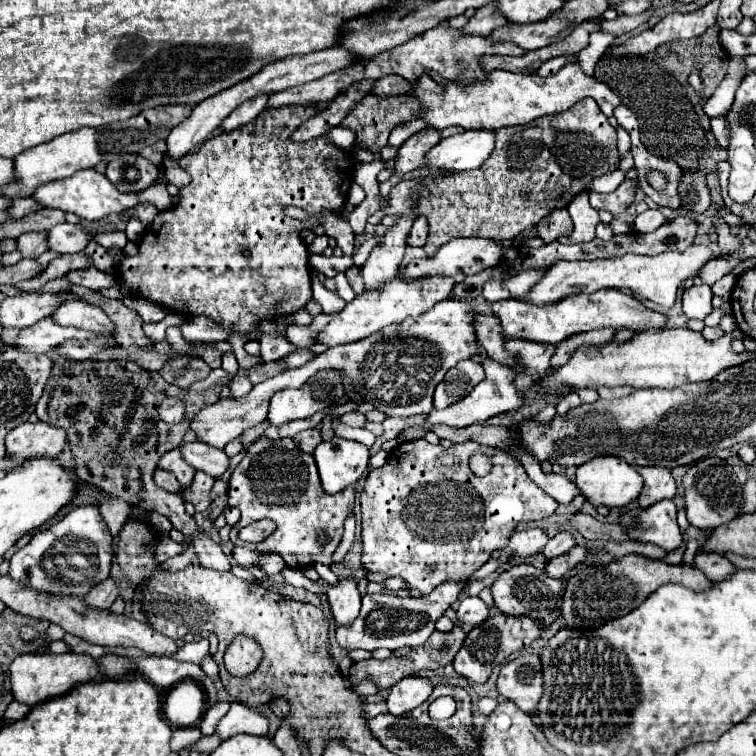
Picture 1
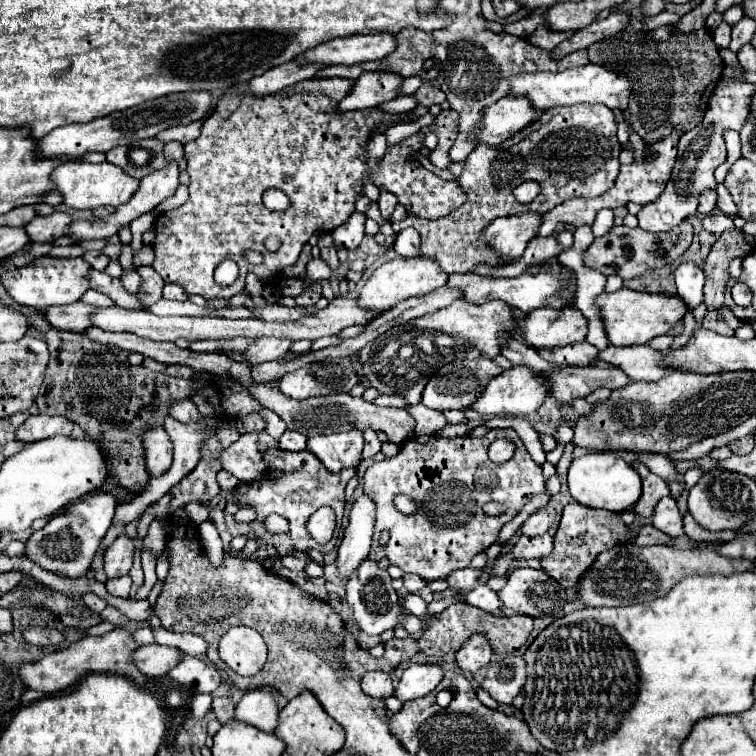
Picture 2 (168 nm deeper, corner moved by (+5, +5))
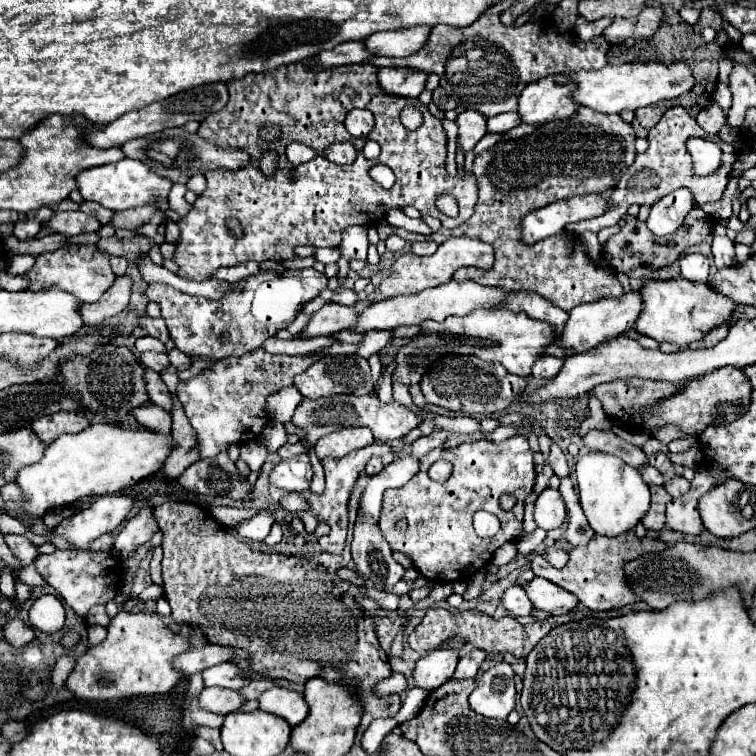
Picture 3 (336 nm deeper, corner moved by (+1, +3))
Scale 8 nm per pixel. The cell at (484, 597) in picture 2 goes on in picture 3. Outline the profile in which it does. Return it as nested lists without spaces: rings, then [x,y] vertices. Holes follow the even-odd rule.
[[[509,587],[503,591],[499,603],[511,613],[511,615],[531,615],[533,613],[533,605],[531,601],[525,597],[525,589],[523,587]]]

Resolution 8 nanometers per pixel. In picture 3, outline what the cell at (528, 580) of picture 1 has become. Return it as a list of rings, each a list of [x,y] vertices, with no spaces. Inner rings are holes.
[[[535,577],[527,587],[527,597],[529,601],[533,603],[535,609],[541,609],[545,613],[551,613],[551,615],[563,615],[563,613],[569,613],[575,609],[575,605],[579,603],[579,599],[561,589],[559,585],[543,579],[543,577]]]

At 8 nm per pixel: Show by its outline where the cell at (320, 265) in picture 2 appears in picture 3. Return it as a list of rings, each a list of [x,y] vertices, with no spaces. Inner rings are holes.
[[[311,269],[289,271],[285,275],[285,283],[289,279],[295,283],[293,289],[285,289],[287,301],[281,301],[281,289],[277,295],[275,273],[259,271],[253,277],[247,277],[241,293],[229,293],[221,299],[205,299],[205,297],[191,297],[185,295],[165,283],[147,283],[145,297],[149,301],[159,303],[161,315],[167,323],[167,329],[175,341],[175,347],[189,357],[209,357],[209,359],[223,359],[229,355],[241,357],[261,347],[261,343],[275,335],[279,329],[285,329],[295,315],[301,311],[301,305],[315,299],[323,289],[327,289],[325,273]]]

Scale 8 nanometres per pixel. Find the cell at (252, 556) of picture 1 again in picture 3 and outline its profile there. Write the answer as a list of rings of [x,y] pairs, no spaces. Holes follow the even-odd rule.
[[[261,511],[257,513],[255,517],[247,519],[247,521],[241,521],[239,525],[233,525],[229,527],[233,533],[237,533],[239,537],[243,539],[249,539],[249,541],[263,541],[267,535],[269,535],[269,529],[271,525],[275,523],[273,519],[273,513],[271,511]]]

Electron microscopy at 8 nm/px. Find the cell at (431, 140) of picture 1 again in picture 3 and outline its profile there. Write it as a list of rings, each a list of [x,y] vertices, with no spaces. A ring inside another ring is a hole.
[[[463,111],[457,115],[457,127],[459,127],[459,135],[457,135],[457,145],[463,149],[463,153],[469,153],[477,141],[487,133],[485,129],[485,117],[477,111]]]

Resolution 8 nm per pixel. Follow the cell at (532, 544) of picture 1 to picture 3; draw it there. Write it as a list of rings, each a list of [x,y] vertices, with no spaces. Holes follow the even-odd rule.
[[[547,487],[535,501],[535,523],[545,531],[553,531],[565,521],[565,503],[557,489]]]

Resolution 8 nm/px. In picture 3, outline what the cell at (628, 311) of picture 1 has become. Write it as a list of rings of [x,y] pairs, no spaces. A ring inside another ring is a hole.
[[[681,277],[673,281],[647,281],[639,289],[639,295],[643,299],[643,309],[633,329],[659,343],[673,343],[685,347],[693,341],[699,341],[715,325],[719,323],[731,325],[735,321],[731,317],[731,311],[735,309],[733,301],[729,301],[721,293],[715,293],[707,285],[691,283],[691,281],[687,283],[687,279]]]

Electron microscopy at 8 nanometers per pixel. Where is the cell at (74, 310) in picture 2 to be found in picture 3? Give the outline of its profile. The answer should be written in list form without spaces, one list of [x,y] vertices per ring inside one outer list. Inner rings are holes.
[[[127,275],[117,277],[115,283],[101,295],[99,301],[83,303],[79,307],[83,325],[99,327],[99,325],[103,325],[103,321],[109,321],[115,315],[119,315],[129,303],[129,291],[131,291],[131,279]]]

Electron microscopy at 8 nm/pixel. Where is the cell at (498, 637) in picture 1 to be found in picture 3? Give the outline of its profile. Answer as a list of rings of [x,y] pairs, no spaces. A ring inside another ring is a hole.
[[[471,651],[471,653],[467,653],[467,655],[463,655],[461,659],[459,659],[459,665],[457,665],[457,669],[455,669],[455,679],[473,679],[477,673],[479,673],[479,667],[481,667],[481,663],[485,661],[485,653],[483,651]]]

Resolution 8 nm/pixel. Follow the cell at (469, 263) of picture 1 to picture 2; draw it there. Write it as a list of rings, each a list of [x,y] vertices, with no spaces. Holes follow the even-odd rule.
[[[519,213],[495,219],[483,233],[487,245],[491,245],[499,255],[519,259],[527,243],[537,235],[543,223],[541,213]]]

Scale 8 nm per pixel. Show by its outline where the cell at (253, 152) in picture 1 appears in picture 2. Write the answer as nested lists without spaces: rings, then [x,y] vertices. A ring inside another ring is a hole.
[[[309,79],[303,83],[297,83],[293,87],[283,89],[279,95],[265,95],[265,97],[255,97],[249,93],[239,93],[235,87],[225,91],[219,101],[215,111],[203,121],[201,135],[185,145],[185,157],[187,157],[187,173],[191,177],[189,185],[189,201],[173,211],[167,211],[165,215],[157,217],[155,223],[155,271],[161,275],[165,283],[177,283],[181,285],[189,295],[203,295],[205,299],[213,297],[233,297],[245,289],[245,277],[249,273],[249,263],[243,259],[247,251],[259,251],[263,255],[263,263],[253,267],[251,271],[261,279],[269,281],[275,277],[277,271],[295,265],[303,245],[309,241],[309,237],[315,233],[315,229],[325,229],[333,231],[335,227],[347,223],[351,213],[355,213],[355,201],[365,195],[363,185],[365,181],[375,183],[381,191],[389,191],[399,197],[399,203],[413,213],[415,217],[423,219],[439,219],[455,211],[467,201],[465,191],[457,181],[443,181],[435,173],[427,171],[425,167],[413,167],[411,159],[417,159],[415,153],[423,149],[423,139],[425,131],[417,131],[411,137],[395,143],[393,147],[387,147],[379,171],[371,171],[367,167],[367,143],[369,139],[379,133],[383,127],[393,127],[397,123],[407,123],[415,121],[413,115],[391,115],[381,109],[371,109],[363,113],[341,113],[337,109],[339,99],[349,95],[353,83],[347,79]],[[285,175],[291,175],[289,181],[285,181]],[[267,187],[277,187],[283,191],[291,207],[285,211],[269,211],[261,195]],[[265,209],[265,211],[263,211]],[[161,219],[167,219],[161,221]],[[275,235],[283,241],[281,249],[277,253],[269,253],[263,245],[265,237]],[[223,259],[233,259],[239,265],[239,277],[233,285],[229,287],[219,287],[213,279],[215,267]]]

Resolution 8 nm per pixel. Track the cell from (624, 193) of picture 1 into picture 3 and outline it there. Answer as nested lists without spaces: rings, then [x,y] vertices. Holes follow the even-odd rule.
[[[671,107],[663,113],[661,121],[649,131],[649,147],[645,153],[639,153],[635,163],[625,171],[625,175],[621,177],[621,181],[617,183],[617,187],[613,187],[611,195],[609,195],[609,209],[599,215],[599,217],[593,217],[593,219],[585,219],[585,221],[577,221],[577,223],[569,223],[565,227],[565,231],[575,231],[575,233],[583,233],[583,231],[601,231],[605,227],[611,227],[611,225],[617,225],[617,221],[627,213],[627,209],[637,203],[637,205],[653,205],[655,201],[659,201],[661,197],[669,195],[671,191],[675,189],[681,189],[681,187],[689,187],[693,191],[693,197],[697,201],[697,205],[705,205],[705,203],[713,203],[717,199],[721,199],[723,191],[725,191],[725,185],[727,185],[727,179],[729,179],[729,173],[731,173],[731,165],[737,161],[739,153],[749,149],[747,141],[751,135],[741,131],[739,137],[743,137],[743,145],[741,147],[731,147],[731,145],[725,145],[719,141],[717,135],[707,135],[699,125],[697,121],[683,109],[683,107]],[[689,137],[707,137],[707,139],[715,139],[721,149],[723,149],[723,163],[721,167],[709,175],[709,177],[695,177],[693,171],[691,171],[691,157],[685,149],[685,141]]]

